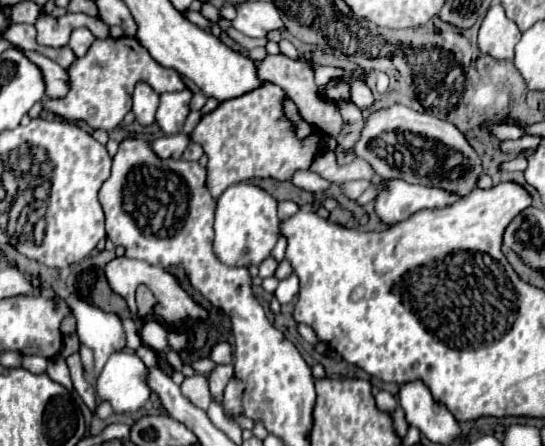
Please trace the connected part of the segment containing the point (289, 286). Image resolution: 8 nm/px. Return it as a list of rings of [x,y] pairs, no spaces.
[[[295,273],[291,277],[287,277],[287,279],[281,279],[279,287],[275,289],[275,297],[279,299],[281,305],[289,303],[297,293],[299,293],[299,279],[297,279]]]

